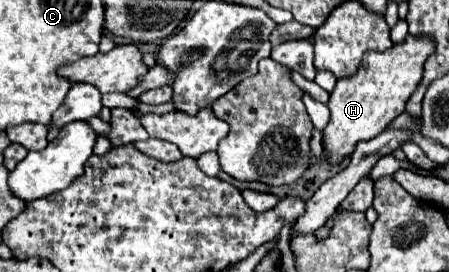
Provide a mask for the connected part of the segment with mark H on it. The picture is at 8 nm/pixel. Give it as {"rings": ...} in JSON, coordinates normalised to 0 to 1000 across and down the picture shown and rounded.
{"rings":[[[904,132],[900,154],[878,162],[855,191],[820,191],[802,228],[788,279],[748,301],[735,346],[735,449],[722,478],[717,537],[731,559],[731,588],[753,603],[762,581],[788,559],[788,537],[806,515],[824,515],[855,485],[869,449],[900,412],[909,353],[935,309],[935,265],[944,265],[944,221],[962,206],[962,147],[927,147],[927,132]]]}

